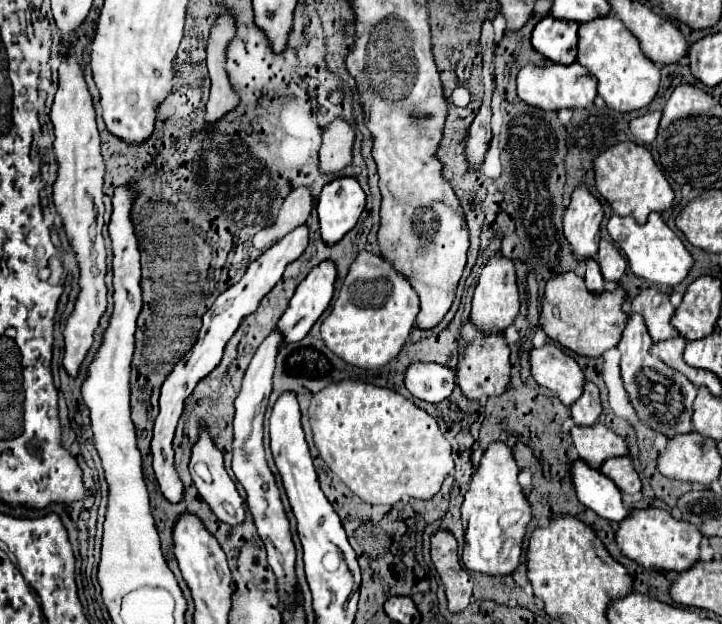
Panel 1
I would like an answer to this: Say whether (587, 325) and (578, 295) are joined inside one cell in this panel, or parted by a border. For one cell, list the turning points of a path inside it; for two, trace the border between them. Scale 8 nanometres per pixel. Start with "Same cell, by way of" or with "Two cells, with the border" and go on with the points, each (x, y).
Same cell, by way of (586, 310)

